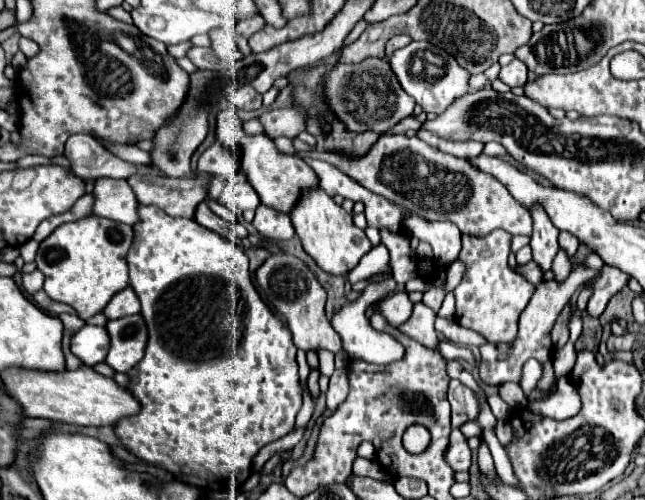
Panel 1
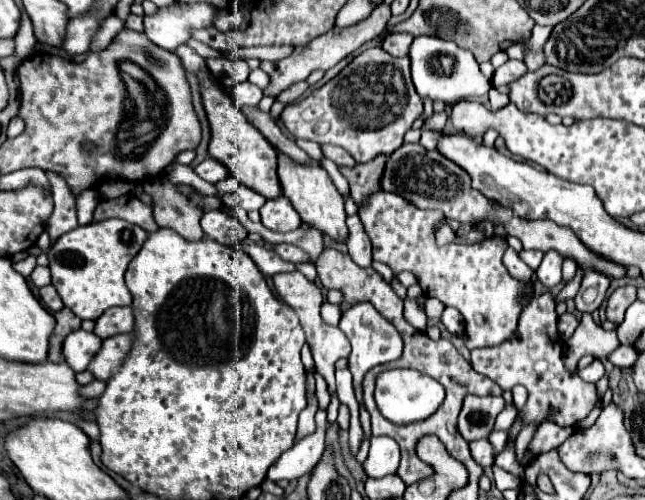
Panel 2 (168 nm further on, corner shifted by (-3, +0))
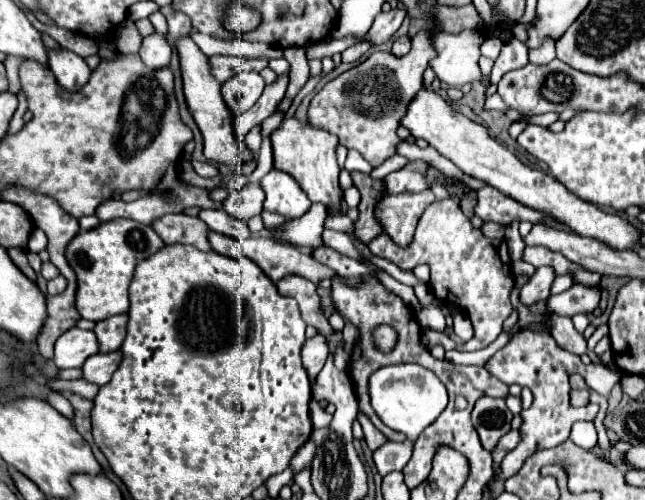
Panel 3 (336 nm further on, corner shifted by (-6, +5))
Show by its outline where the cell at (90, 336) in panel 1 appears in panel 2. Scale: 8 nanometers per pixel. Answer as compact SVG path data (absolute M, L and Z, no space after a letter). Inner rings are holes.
M77 329L67 335L63 341L63 355L65 361L69 363L71 369L75 371L85 371L91 363L91 359L99 353L103 345L103 339L97 337L95 333L87 333L83 329Z

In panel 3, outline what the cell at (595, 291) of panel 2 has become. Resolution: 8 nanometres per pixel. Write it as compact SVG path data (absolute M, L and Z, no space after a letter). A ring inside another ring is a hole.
M574 284L570 290L550 296L546 302L546 310L548 314L556 314L556 316L568 316L572 318L574 314L592 314L596 310L600 302L600 288L592 286L580 286Z

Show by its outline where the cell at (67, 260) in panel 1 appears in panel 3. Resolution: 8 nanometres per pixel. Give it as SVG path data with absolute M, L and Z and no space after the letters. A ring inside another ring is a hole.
M112 220L90 232L78 234L76 240L72 240L68 246L66 258L78 276L76 308L80 316L92 322L100 322L116 314L126 314L130 308L128 286L136 264L162 250L162 246L162 238L150 226L136 224L132 220Z

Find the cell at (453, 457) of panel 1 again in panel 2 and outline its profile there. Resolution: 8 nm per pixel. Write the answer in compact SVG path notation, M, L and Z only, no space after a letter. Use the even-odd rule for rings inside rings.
M487 439L471 441L469 443L469 451L471 451L471 457L475 459L477 465L489 467L493 463L493 447L491 447L491 443Z

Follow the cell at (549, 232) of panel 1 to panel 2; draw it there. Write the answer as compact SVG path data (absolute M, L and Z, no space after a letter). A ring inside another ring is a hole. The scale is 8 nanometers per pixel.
M555 249L545 251L543 261L541 261L541 265L537 267L537 271L535 271L537 279L539 279L545 287L553 289L553 287L563 279L563 277L561 277L561 263L563 263L563 257L561 257Z

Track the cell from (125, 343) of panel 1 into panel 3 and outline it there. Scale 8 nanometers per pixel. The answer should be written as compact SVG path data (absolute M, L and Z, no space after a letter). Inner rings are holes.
M120 350L118 352L110 352L110 354L94 354L90 356L84 366L82 366L82 378L86 382L92 382L96 386L104 386L106 382L110 382L114 370L120 364Z

